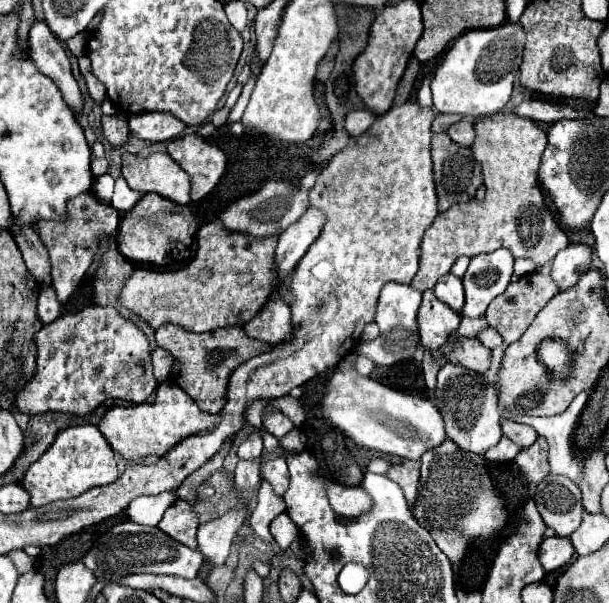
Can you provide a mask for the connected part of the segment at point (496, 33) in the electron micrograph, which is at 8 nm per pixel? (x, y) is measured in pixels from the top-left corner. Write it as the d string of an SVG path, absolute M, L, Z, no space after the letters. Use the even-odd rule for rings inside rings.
M502 23L492 29L472 29L462 33L444 53L434 77L434 111L458 113L462 117L492 115L506 107L512 95L512 83L522 63L526 31L520 23Z

